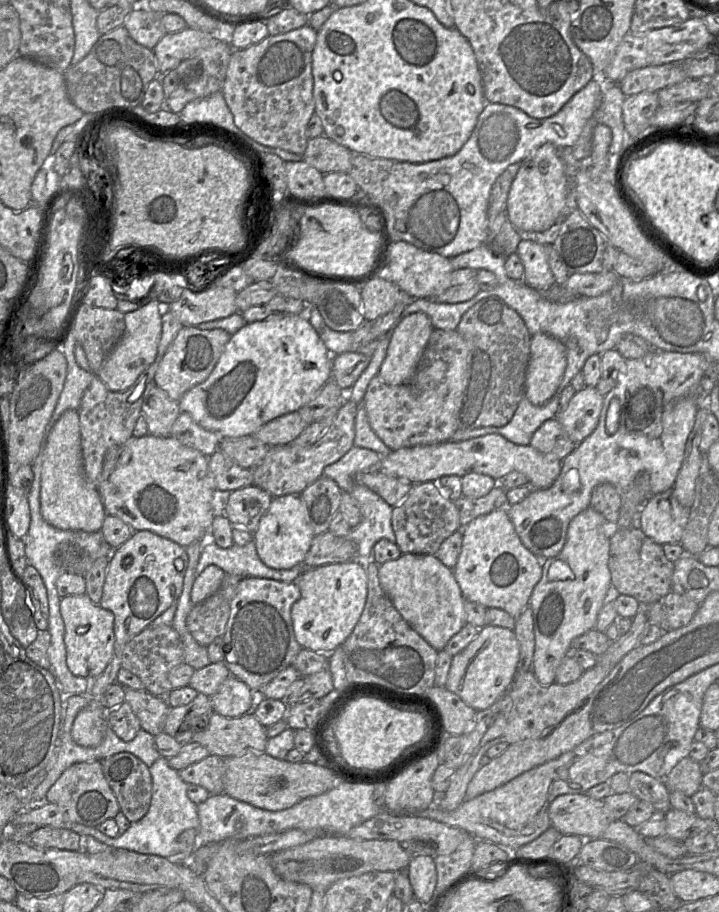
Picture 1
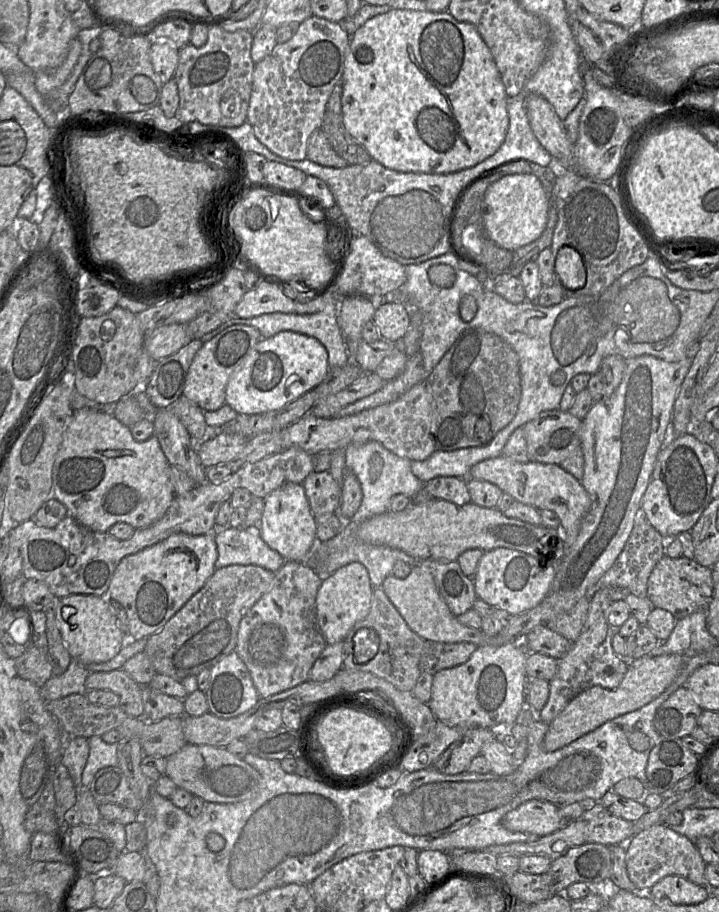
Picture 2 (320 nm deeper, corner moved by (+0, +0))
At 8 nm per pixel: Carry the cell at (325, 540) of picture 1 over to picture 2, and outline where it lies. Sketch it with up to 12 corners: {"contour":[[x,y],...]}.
{"contour":[[255,565],[215,570],[144,649],[182,682],[235,651],[273,586]]}

